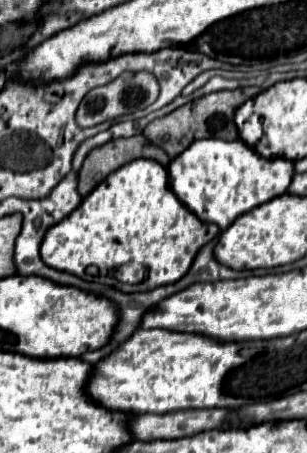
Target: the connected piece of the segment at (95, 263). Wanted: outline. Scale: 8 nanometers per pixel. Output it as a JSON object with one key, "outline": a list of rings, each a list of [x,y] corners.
{"outline":[[[135,159],[113,171],[87,197],[83,197],[73,213],[49,227],[41,241],[39,253],[43,263],[57,271],[73,273],[83,281],[87,279],[93,283],[103,283],[123,293],[137,293],[179,281],[187,273],[197,251],[217,235],[217,225],[199,221],[187,207],[179,203],[169,189],[169,177],[163,165],[157,165],[149,159]]]}

